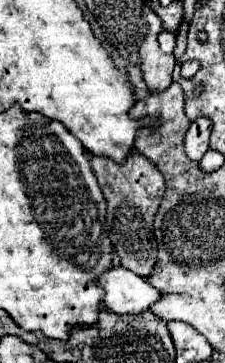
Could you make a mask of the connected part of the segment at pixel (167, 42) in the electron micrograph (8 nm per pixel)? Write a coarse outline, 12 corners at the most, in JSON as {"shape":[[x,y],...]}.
{"shape":[[164,30],[158,36],[162,52],[174,52],[176,38]]}

